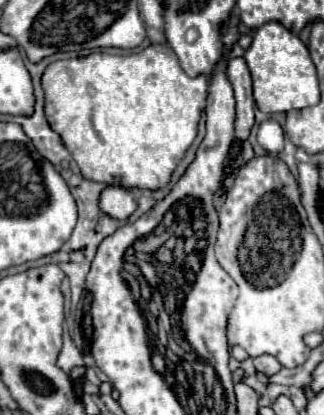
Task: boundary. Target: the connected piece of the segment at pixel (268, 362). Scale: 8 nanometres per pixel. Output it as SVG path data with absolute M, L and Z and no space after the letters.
M264 354L264 356L254 358L254 368L256 368L258 372L266 374L266 376L272 376L272 374L276 374L276 372L280 370L280 362L278 362L274 356Z

